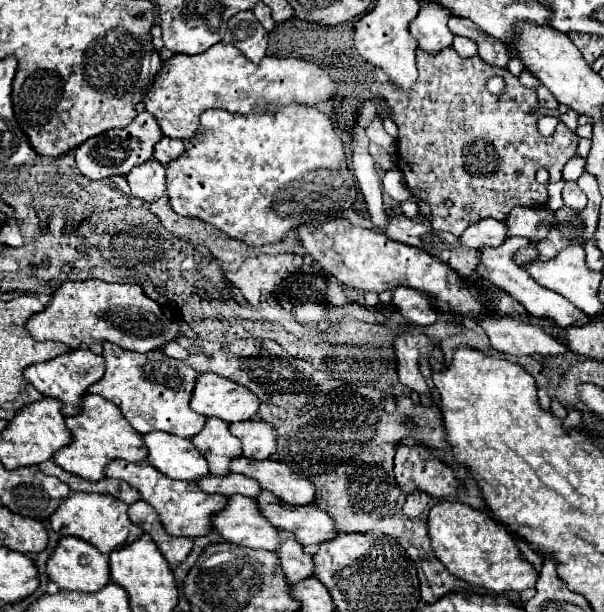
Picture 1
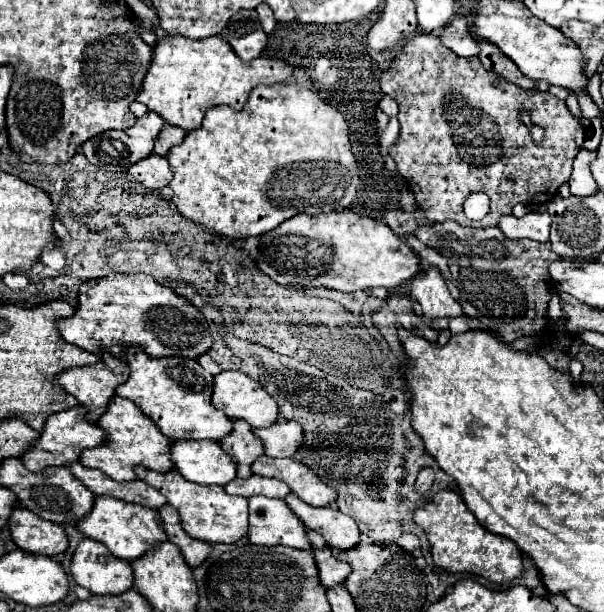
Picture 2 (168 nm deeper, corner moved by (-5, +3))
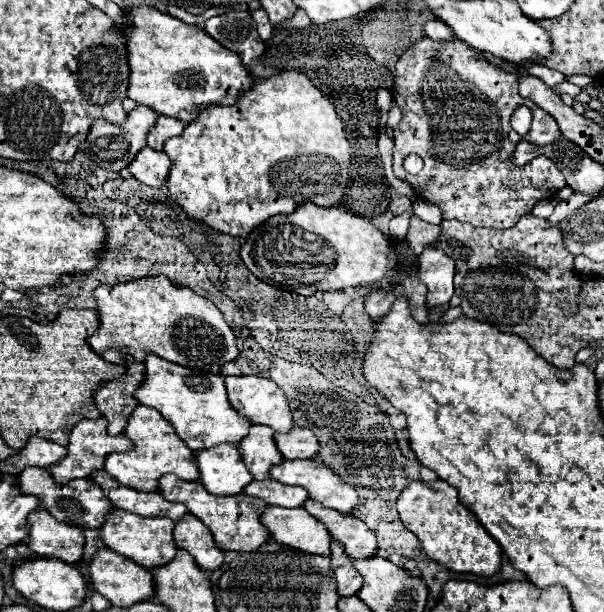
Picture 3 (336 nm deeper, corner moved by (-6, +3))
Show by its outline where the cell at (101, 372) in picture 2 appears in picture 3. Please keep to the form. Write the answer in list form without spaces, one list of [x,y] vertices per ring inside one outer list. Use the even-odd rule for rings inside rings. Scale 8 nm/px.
[[[128,363],[126,373],[116,377],[114,381],[104,381],[98,391],[94,391],[94,401],[100,413],[108,419],[108,433],[118,435],[124,431],[124,425],[136,407],[136,399],[132,397],[136,385],[144,379],[142,363]]]

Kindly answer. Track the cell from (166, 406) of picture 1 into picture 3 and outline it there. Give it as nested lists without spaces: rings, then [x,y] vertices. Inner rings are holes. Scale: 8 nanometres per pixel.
[[[148,355],[146,361],[146,377],[142,385],[136,389],[134,399],[148,407],[160,411],[160,415],[176,429],[176,435],[192,449],[206,449],[220,443],[240,443],[244,435],[248,435],[250,421],[234,413],[228,405],[224,377],[214,373],[202,373],[190,367],[182,367],[176,363],[168,363],[156,355]]]

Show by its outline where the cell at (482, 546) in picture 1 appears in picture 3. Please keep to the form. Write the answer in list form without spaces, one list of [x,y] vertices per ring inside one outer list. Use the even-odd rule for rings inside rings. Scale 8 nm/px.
[[[446,481],[412,483],[398,497],[398,513],[404,525],[420,539],[426,555],[456,573],[490,577],[502,567],[502,547],[480,525],[470,509],[458,501],[458,493]]]

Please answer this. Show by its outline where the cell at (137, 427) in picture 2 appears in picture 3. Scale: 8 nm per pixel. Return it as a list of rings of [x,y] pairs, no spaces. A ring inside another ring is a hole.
[[[136,405],[136,409],[130,413],[124,435],[134,443],[132,451],[122,453],[110,453],[104,461],[104,471],[112,475],[118,483],[128,485],[136,491],[156,491],[158,479],[166,473],[174,473],[180,479],[196,481],[196,463],[192,461],[192,451],[176,437],[176,431],[172,425],[152,407]]]

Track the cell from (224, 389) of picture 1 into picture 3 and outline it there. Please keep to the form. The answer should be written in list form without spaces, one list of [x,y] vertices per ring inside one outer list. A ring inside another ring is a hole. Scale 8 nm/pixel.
[[[226,377],[228,401],[234,411],[252,423],[270,427],[276,433],[292,429],[292,415],[282,389],[266,377]]]

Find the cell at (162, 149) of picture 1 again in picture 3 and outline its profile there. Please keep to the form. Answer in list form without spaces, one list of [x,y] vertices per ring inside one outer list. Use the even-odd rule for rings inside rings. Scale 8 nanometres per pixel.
[[[158,117],[156,125],[152,127],[152,133],[148,135],[148,147],[162,151],[162,145],[170,137],[178,137],[184,131],[184,125],[172,117]]]

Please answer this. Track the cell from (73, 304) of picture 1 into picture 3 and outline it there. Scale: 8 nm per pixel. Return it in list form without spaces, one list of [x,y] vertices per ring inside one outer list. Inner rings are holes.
[[[164,275],[140,277],[114,285],[100,285],[94,291],[100,325],[86,341],[110,363],[124,363],[126,349],[154,353],[166,361],[220,373],[220,367],[238,357],[234,331],[224,321],[218,307],[188,287],[174,285]]]

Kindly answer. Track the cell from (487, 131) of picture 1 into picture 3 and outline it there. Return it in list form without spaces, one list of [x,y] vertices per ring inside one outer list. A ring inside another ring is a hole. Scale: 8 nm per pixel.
[[[422,37],[420,41],[416,41],[400,55],[396,63],[392,95],[402,111],[402,121],[394,129],[394,175],[408,181],[420,199],[434,203],[442,211],[442,219],[458,219],[476,227],[508,229],[514,227],[522,215],[530,213],[538,201],[554,197],[558,189],[566,185],[564,175],[550,157],[534,157],[522,167],[510,161],[520,141],[544,147],[560,139],[558,123],[534,101],[518,95],[514,73],[490,65],[488,61],[484,61],[482,53],[468,49],[468,45],[464,45],[462,41],[448,41],[448,45],[440,45],[430,37]],[[518,105],[526,105],[536,111],[532,113],[532,127],[526,135],[518,135],[510,127],[510,117]],[[408,155],[422,157],[424,167],[418,175],[410,175],[404,171],[402,163]]]

